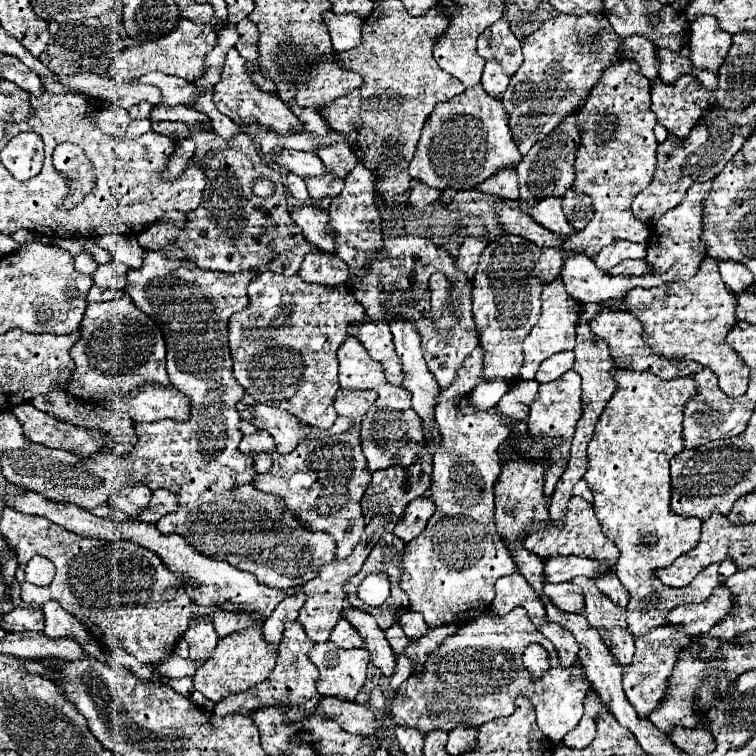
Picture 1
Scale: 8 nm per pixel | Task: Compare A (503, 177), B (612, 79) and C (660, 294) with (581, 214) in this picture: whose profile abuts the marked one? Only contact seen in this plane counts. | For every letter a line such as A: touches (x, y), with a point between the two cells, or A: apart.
A: apart
B: touches (591, 206)
C: apart

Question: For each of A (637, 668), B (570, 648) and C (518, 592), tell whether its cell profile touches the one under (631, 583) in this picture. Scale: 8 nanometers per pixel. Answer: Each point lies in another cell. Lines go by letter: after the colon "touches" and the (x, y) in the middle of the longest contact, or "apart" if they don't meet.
A: touches (649, 629)
B: apart
C: apart

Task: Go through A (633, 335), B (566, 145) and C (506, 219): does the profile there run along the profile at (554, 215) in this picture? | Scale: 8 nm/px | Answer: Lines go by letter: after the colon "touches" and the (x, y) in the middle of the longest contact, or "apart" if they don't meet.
A: apart
B: touches (543, 197)
C: touches (543, 225)

